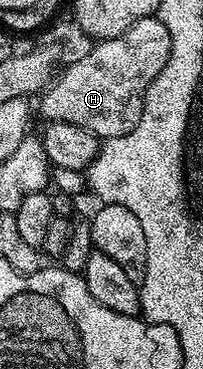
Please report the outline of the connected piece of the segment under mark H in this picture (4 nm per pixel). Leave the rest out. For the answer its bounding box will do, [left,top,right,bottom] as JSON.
[38,17,170,140]

